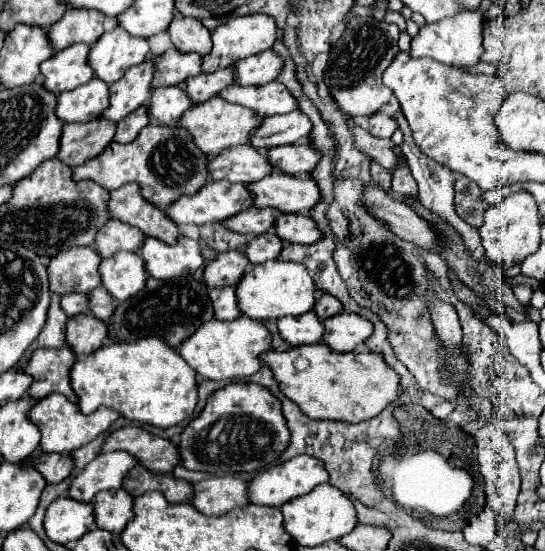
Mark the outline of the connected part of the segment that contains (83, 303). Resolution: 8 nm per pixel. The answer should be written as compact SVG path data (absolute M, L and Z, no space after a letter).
M67 294L61 298L61 306L67 316L77 316L89 312L89 296L87 294Z

